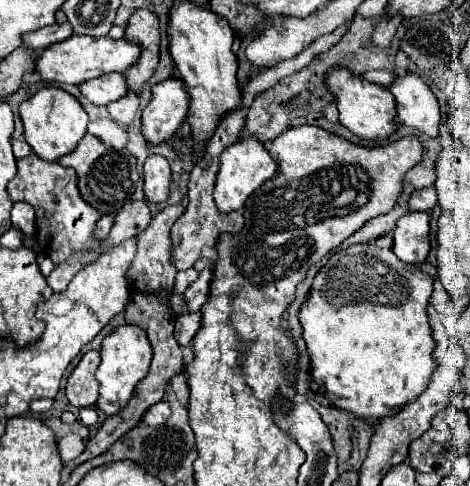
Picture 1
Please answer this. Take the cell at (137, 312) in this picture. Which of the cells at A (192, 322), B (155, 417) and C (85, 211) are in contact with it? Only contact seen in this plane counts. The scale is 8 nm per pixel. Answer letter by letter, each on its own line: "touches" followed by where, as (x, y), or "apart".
A: touches (174, 335)
B: touches (149, 408)
C: apart

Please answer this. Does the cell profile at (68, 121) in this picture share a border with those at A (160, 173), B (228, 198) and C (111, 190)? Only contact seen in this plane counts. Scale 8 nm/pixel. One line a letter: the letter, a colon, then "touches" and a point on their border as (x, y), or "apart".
A: apart
B: apart
C: touches (73, 149)

